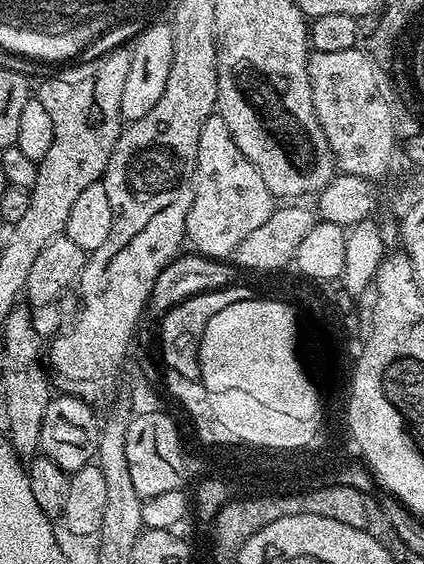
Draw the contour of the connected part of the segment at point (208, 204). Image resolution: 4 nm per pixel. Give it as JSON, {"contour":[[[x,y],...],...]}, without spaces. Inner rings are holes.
{"contour":[[[218,114],[209,116],[202,126],[202,134],[198,134],[196,185],[184,227],[187,243],[192,243],[196,247],[193,249],[203,257],[231,257],[238,242],[242,242],[250,230],[258,230],[273,210],[274,197],[266,182],[262,182],[262,174],[258,174],[246,154],[238,150],[223,118]]]}

